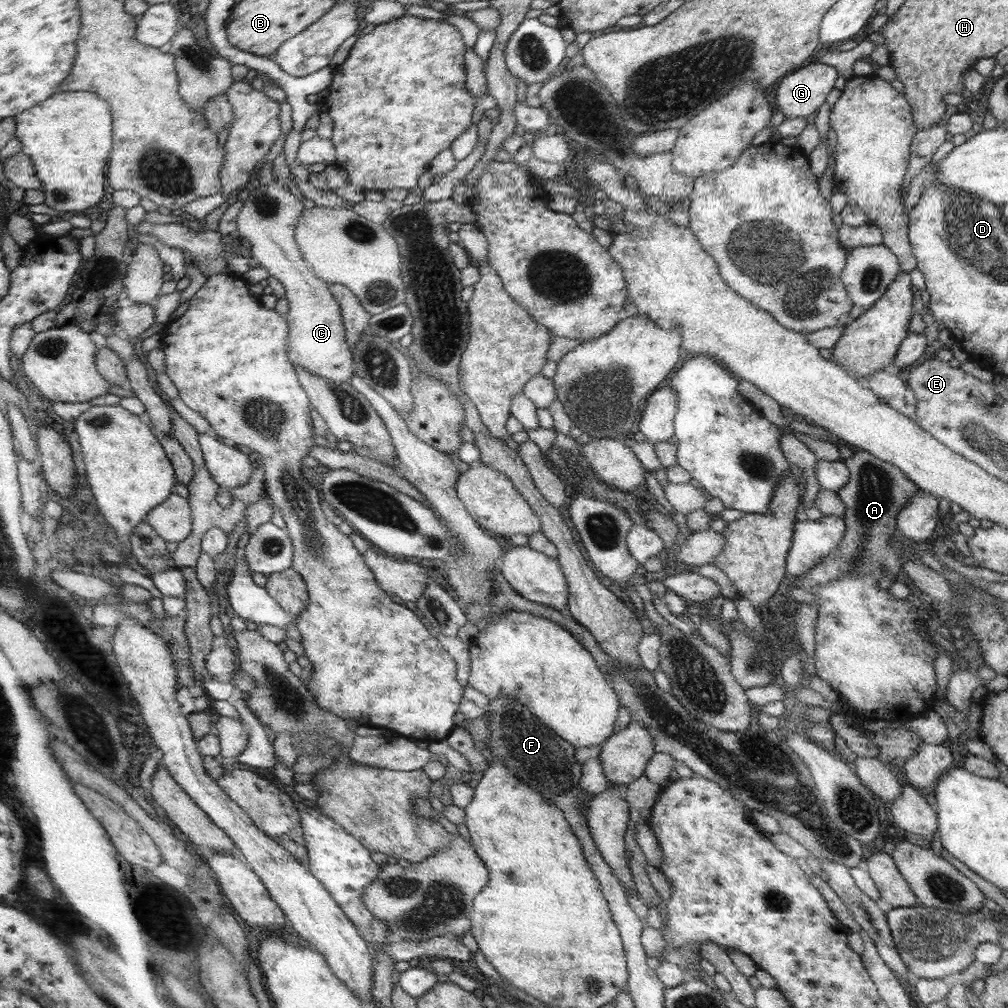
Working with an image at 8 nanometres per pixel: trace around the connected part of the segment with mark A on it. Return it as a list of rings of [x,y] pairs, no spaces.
[[[858,449],[846,459],[841,460],[850,472],[849,480],[836,490],[836,495],[843,503],[844,524],[839,550],[822,558],[815,568],[797,577],[796,588],[808,592],[818,584],[825,584],[836,578],[870,576],[880,579],[884,574],[895,578],[901,572],[899,556],[890,546],[890,537],[897,528],[898,512],[913,493],[920,491],[901,470],[893,463],[875,458],[867,451]]]

